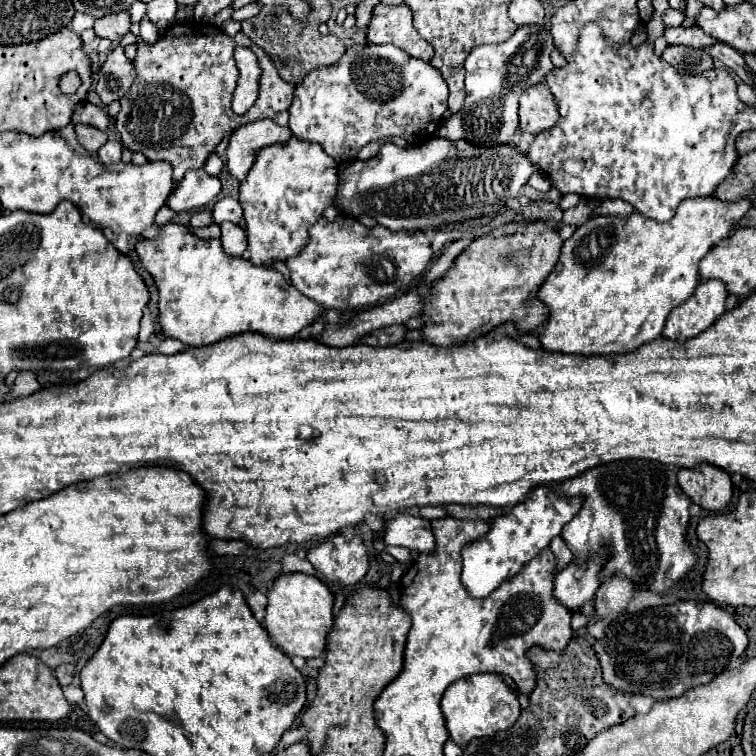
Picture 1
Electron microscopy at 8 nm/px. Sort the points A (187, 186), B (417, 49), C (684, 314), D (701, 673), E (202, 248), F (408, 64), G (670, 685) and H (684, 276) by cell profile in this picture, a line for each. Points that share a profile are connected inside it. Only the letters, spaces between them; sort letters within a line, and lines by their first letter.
A
B
C
D G
E
F
H

